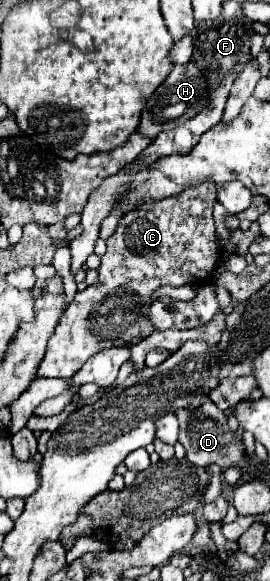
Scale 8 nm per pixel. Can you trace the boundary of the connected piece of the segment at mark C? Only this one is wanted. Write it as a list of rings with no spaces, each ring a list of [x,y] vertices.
[[[200,183],[196,187],[184,189],[180,195],[172,195],[160,201],[148,201],[136,211],[128,211],[114,235],[106,241],[108,249],[102,255],[102,263],[98,267],[98,281],[88,285],[84,291],[78,291],[74,297],[76,305],[68,305],[64,311],[56,333],[48,343],[46,357],[38,367],[40,377],[72,377],[88,357],[96,355],[96,351],[110,349],[110,347],[126,347],[136,345],[138,341],[146,339],[154,325],[150,321],[150,307],[152,307],[152,293],[162,285],[182,287],[188,283],[206,283],[214,277],[216,265],[220,261],[220,241],[214,231],[212,207],[216,203],[216,185],[214,183]]]

